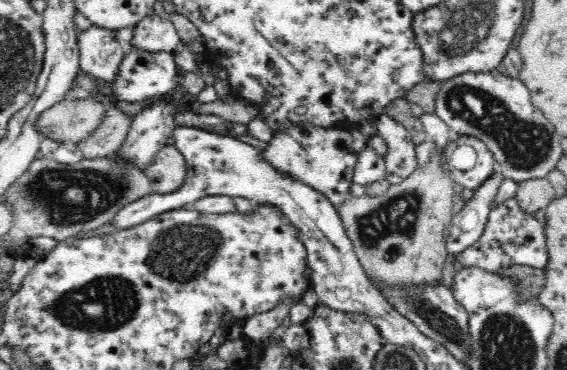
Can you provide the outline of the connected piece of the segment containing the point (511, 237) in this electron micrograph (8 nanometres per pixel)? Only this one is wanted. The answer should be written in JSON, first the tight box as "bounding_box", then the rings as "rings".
{"bounding_box":[456,197,550,273],"rings":[[[510,197],[489,212],[480,238],[472,247],[460,252],[456,259],[464,267],[478,267],[496,273],[512,265],[544,269],[550,258],[546,242],[548,241],[544,225],[536,217],[522,212],[518,201]]]}

